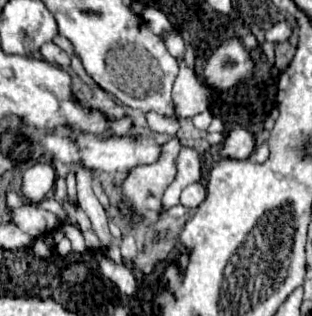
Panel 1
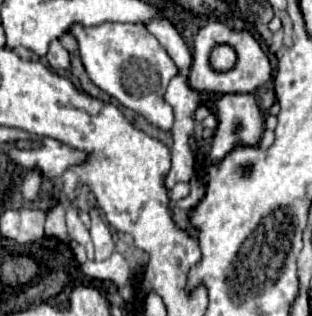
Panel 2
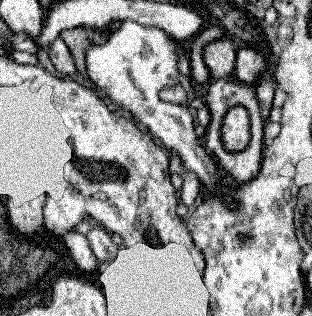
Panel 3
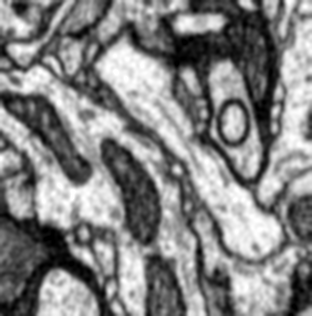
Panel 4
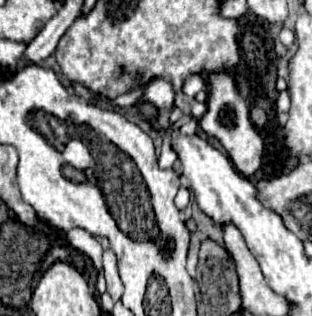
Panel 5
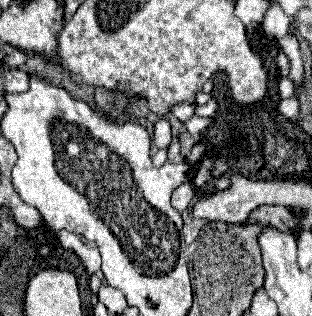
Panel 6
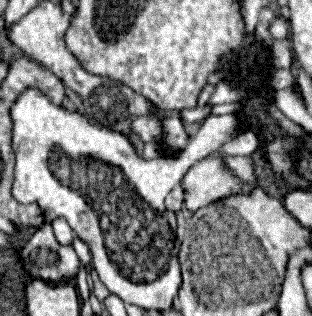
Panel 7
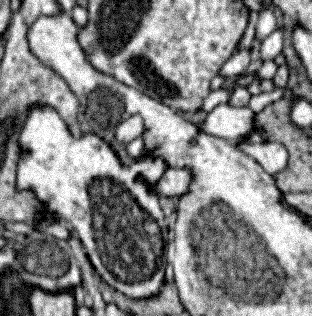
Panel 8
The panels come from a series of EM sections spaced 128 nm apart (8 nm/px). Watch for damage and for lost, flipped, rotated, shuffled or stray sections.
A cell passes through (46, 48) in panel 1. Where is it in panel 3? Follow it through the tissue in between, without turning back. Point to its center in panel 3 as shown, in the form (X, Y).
(62, 59)

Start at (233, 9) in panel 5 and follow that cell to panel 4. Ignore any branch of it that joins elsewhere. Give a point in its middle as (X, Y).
(189, 26)

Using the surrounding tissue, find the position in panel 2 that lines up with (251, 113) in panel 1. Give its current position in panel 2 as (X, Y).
(253, 114)

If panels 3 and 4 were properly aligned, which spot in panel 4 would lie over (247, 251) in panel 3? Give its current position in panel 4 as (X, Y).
(246, 253)

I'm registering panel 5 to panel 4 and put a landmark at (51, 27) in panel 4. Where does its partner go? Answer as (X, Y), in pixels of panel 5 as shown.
(45, 29)

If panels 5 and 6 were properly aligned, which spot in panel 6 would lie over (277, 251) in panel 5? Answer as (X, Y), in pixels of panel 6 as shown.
(276, 250)

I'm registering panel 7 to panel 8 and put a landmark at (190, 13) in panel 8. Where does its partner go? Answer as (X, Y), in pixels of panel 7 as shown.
(190, 10)

